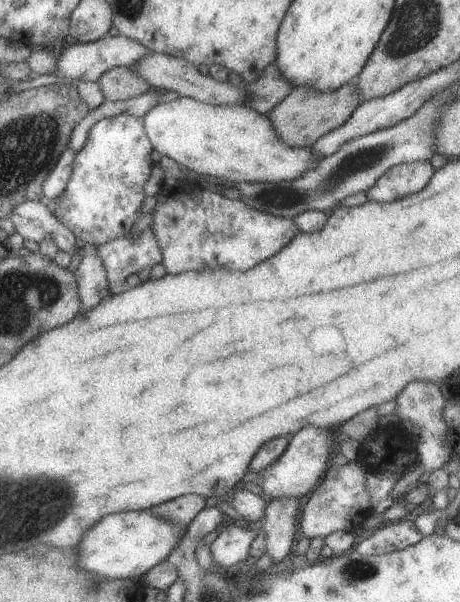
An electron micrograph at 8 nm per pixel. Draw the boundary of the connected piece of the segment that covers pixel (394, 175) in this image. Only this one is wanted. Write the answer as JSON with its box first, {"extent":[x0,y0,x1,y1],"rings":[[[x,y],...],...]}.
{"extent":[366,162,433,202],"rings":[[[408,162],[392,166],[366,190],[367,198],[371,202],[391,202],[401,196],[413,194],[427,184],[431,172],[433,170],[429,162]]]}

